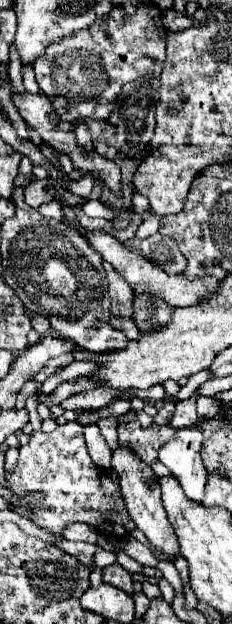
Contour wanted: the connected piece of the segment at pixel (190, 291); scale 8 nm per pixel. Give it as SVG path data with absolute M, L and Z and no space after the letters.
M84 231L84 237L88 241L88 245L100 253L100 257L108 263L112 263L112 267L118 271L120 277L126 279L126 283L132 287L134 293L138 295L158 295L160 299L164 299L170 307L190 307L192 303L198 303L202 297L208 297L216 291L216 279L212 277L202 277L202 279L184 279L184 275L168 275L164 271L160 271L158 267L154 267L150 261L146 261L140 253L128 251L120 241L116 241L114 237L110 237L106 231Z

